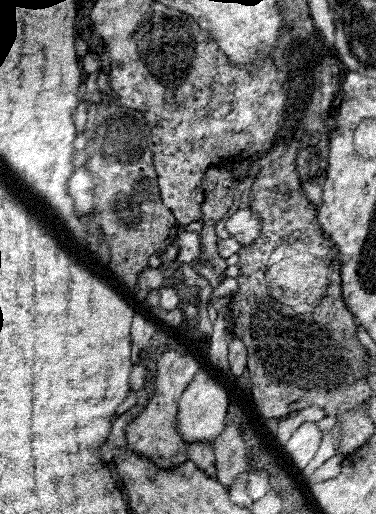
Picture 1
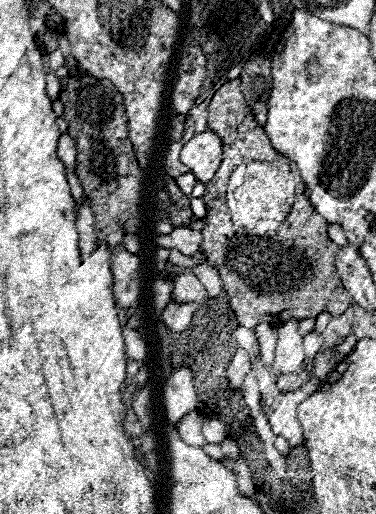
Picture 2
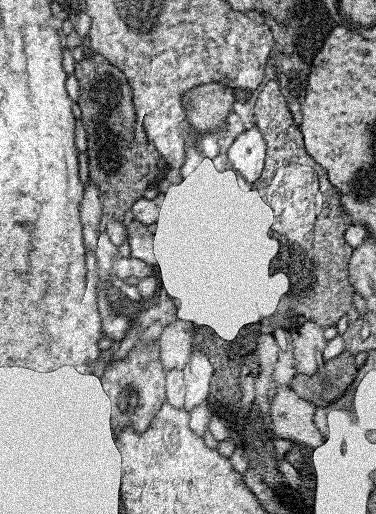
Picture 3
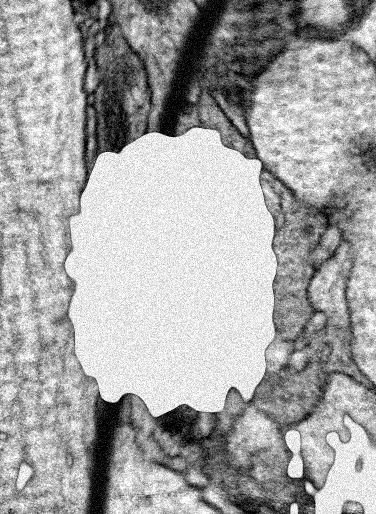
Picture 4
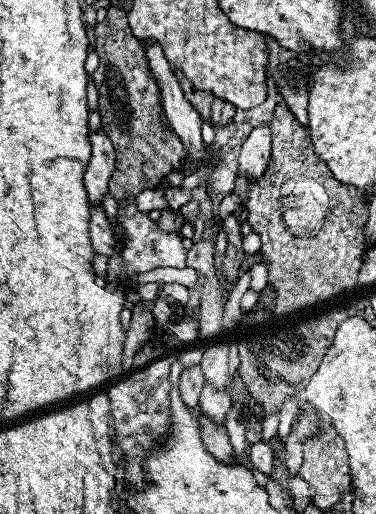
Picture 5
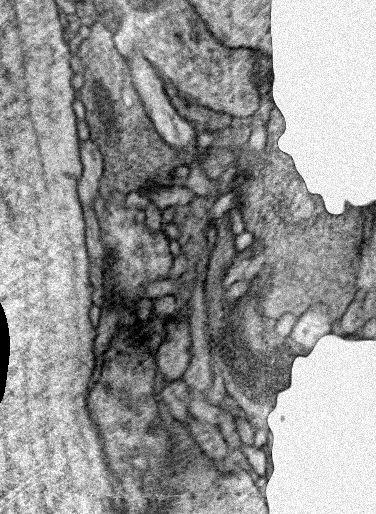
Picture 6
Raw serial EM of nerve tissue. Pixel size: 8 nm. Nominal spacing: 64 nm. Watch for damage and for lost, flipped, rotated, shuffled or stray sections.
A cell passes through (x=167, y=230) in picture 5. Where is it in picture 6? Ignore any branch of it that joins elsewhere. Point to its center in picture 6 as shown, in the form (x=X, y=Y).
(x=154, y=216)

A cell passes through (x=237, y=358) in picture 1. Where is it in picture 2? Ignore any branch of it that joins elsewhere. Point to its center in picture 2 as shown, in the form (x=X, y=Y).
(x=208, y=275)

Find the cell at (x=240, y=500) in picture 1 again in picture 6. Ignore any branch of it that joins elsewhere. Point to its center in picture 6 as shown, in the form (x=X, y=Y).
(x=200, y=407)

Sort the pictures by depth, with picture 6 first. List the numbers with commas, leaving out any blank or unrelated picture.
6, 5, 4, 3, 2, 1

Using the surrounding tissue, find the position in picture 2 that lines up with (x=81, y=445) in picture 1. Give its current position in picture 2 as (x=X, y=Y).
(x=93, y=424)

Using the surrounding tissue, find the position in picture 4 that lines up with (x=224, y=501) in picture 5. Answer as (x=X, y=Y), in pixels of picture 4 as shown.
(x=152, y=504)

